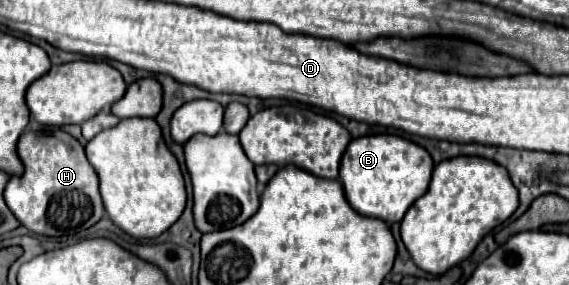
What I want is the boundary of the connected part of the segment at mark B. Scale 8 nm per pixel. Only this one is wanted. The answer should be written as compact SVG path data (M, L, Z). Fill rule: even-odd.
M366 135L352 139L342 155L340 183L354 211L386 223L402 221L408 207L426 193L432 177L432 157L420 145L398 135Z

